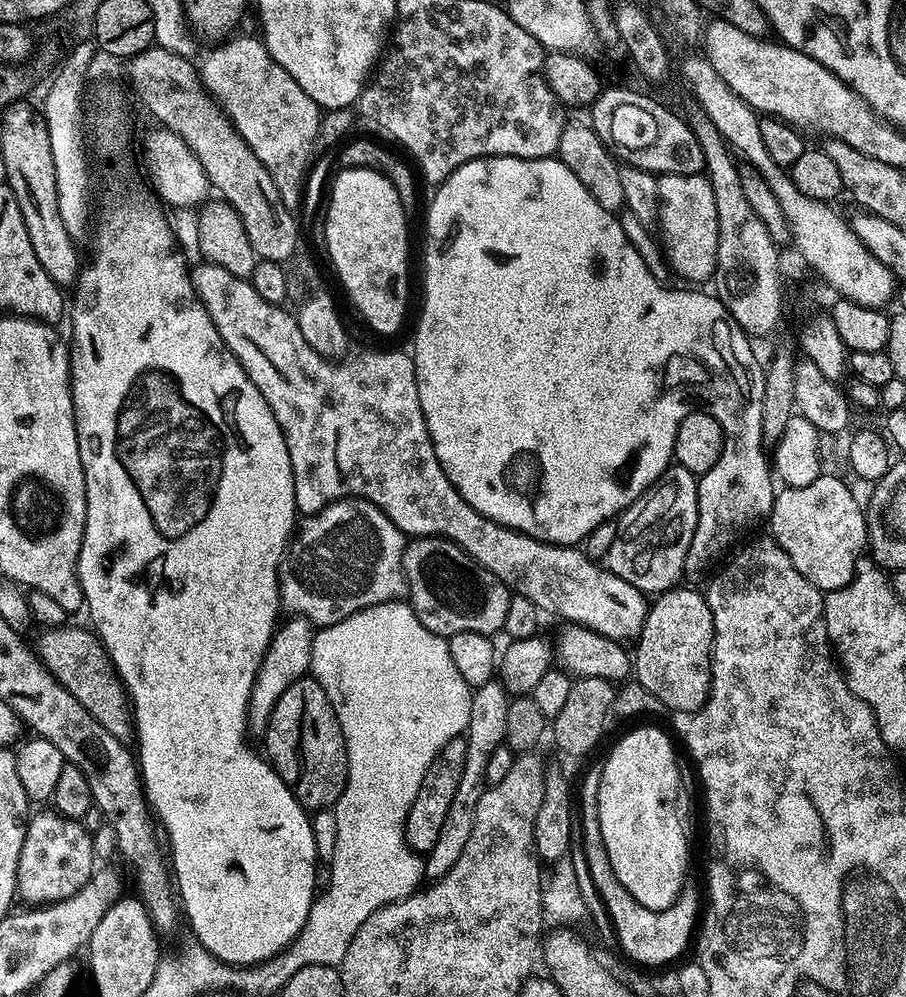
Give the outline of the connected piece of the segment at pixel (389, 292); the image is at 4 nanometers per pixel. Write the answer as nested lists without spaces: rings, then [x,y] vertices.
[[[345,168],[339,169],[340,173],[332,180],[332,193],[328,196],[328,213],[324,216],[324,240],[328,243],[328,256],[332,259],[332,264],[336,267],[336,276],[340,279],[342,287],[348,291],[348,296],[352,299],[354,307],[360,311],[360,316],[376,332],[381,332],[384,336],[392,336],[404,324],[404,315],[408,312],[408,216],[409,213],[404,207],[404,203],[398,198],[398,190],[380,172],[375,172],[372,168]]]

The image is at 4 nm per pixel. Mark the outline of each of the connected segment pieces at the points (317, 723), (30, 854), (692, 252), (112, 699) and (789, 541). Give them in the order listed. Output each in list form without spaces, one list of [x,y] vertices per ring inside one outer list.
[[[315,677],[299,679],[283,691],[268,719],[264,735],[264,752],[269,763],[299,804],[310,812],[333,807],[348,777],[348,751],[337,715]]]
[[[55,810],[40,812],[29,819],[22,842],[22,854],[18,858],[16,891],[19,899],[29,900],[29,905],[43,906],[54,900],[65,900],[70,894],[78,894],[82,886],[92,879],[94,855],[92,837],[79,820],[67,820]]]
[[[664,174],[658,179],[658,194],[660,195],[660,219],[658,226],[664,230],[664,242],[668,250],[668,256],[672,259],[672,268],[678,275],[682,276],[683,281],[691,282],[693,285],[700,286],[703,280],[711,281],[716,275],[716,259],[718,258],[718,206],[714,206],[714,190],[710,186],[707,175],[697,174],[695,176],[686,176],[683,174]]]
[[[72,627],[41,631],[40,641],[34,644],[34,651],[57,682],[66,690],[70,690],[70,694],[74,694],[74,698],[78,698],[78,702],[86,706],[86,710],[95,720],[102,722],[102,726],[106,726],[110,734],[127,741],[130,736],[130,701],[116,667],[113,666],[108,651],[100,643],[95,631],[87,627]]]
[[[822,474],[814,478],[810,486],[781,487],[772,501],[771,520],[771,539],[775,540],[778,546],[782,546],[786,554],[790,554],[790,562],[794,562],[798,574],[802,574],[802,578],[806,578],[815,588],[819,588],[821,593],[845,588],[856,575],[868,544],[868,521],[862,504],[856,501],[855,494],[838,477]]]

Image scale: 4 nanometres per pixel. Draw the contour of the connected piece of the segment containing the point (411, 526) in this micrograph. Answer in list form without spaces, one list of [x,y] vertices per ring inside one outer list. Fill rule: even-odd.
[[[200,262],[196,269],[193,267],[190,277],[197,298],[206,306],[214,326],[218,326],[218,334],[222,334],[226,346],[236,355],[238,362],[246,370],[250,382],[254,382],[254,386],[258,386],[258,390],[262,394],[262,398],[266,398],[278,426],[284,431],[286,450],[290,454],[290,466],[294,474],[294,502],[296,503],[297,513],[304,516],[314,516],[327,507],[328,504],[335,504],[338,500],[346,500],[352,497],[369,500],[374,506],[378,506],[378,510],[382,510],[388,515],[390,522],[394,522],[394,526],[398,526],[405,537],[443,536],[445,540],[453,540],[466,554],[470,554],[486,570],[490,570],[490,574],[494,574],[499,578],[515,595],[530,598],[530,602],[534,602],[540,607],[541,613],[553,612],[554,615],[568,620],[564,622],[569,625],[589,628],[592,632],[609,636],[611,640],[628,642],[628,639],[631,641],[633,638],[639,637],[644,625],[644,615],[648,612],[649,605],[645,593],[639,592],[637,588],[632,588],[630,582],[618,578],[613,572],[608,571],[607,567],[591,560],[579,547],[547,544],[545,540],[535,540],[533,536],[528,536],[524,532],[502,526],[498,522],[478,514],[478,510],[474,510],[474,506],[470,506],[470,502],[466,502],[466,498],[462,498],[462,494],[458,494],[458,490],[452,485],[450,478],[446,478],[446,474],[438,462],[438,454],[434,454],[434,446],[428,433],[428,423],[422,414],[422,406],[418,402],[416,362],[409,353],[407,356],[404,352],[368,352],[365,356],[358,357],[353,364],[329,362],[323,356],[319,356],[308,345],[306,338],[302,338],[302,330],[296,324],[295,315],[285,312],[281,305],[266,302],[262,298],[262,294],[258,294],[258,290],[254,290],[254,286],[248,280],[230,274],[230,270],[222,270],[222,266],[214,266],[207,262]]]

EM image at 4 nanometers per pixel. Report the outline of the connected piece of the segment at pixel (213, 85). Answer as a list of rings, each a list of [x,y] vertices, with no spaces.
[[[240,36],[220,44],[200,64],[199,77],[208,95],[232,121],[237,133],[255,155],[262,154],[266,160],[280,162],[282,180],[274,182],[281,205],[296,210],[300,204],[300,191],[304,188],[304,175],[308,172],[308,159],[314,155],[315,135],[322,115],[320,105],[315,104],[286,74],[269,54],[263,39]]]

